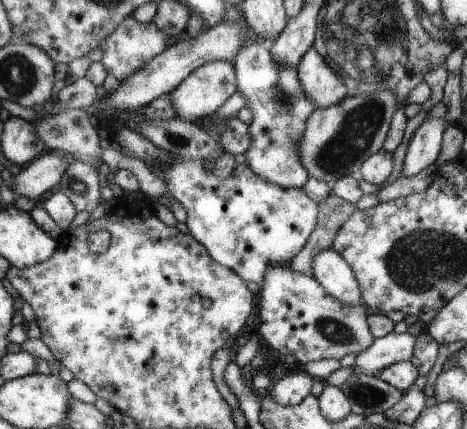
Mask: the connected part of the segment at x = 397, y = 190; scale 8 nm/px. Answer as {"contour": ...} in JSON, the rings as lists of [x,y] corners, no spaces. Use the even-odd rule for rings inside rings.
{"contour":[[[432,164],[412,177],[397,178],[391,185],[378,191],[378,200],[380,202],[387,202],[392,198],[420,193],[429,186],[429,183],[434,179],[436,172],[437,165]]]}

